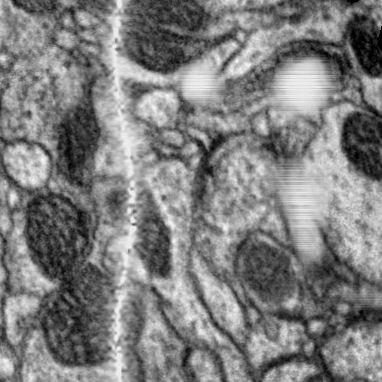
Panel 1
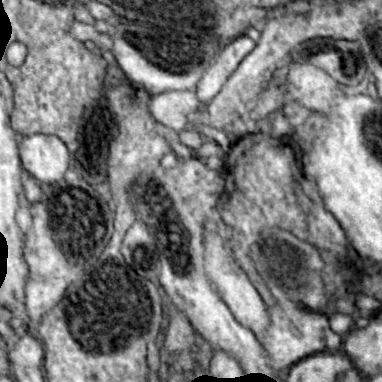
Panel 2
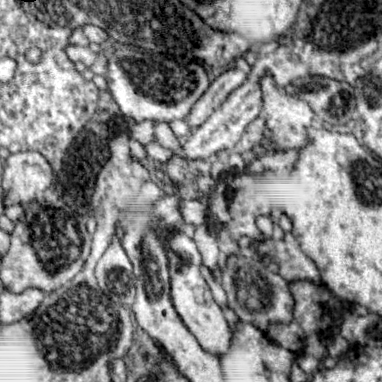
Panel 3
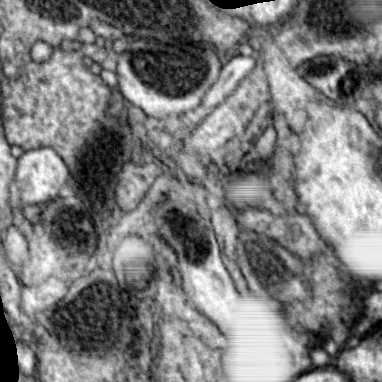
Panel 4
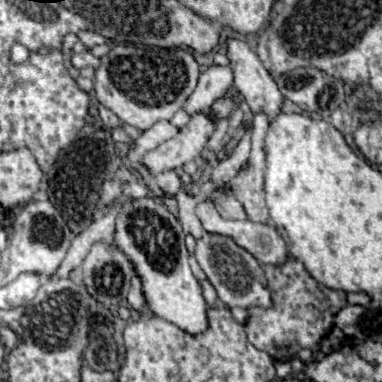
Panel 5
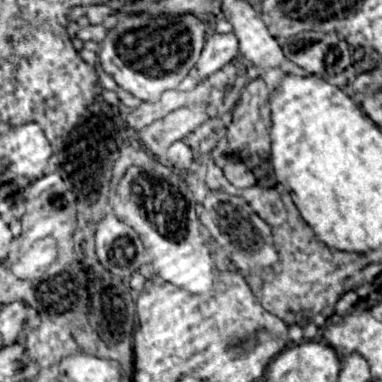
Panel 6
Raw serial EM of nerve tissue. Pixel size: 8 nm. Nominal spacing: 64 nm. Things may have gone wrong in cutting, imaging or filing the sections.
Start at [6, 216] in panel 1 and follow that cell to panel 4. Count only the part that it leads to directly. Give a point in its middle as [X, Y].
[16, 244]

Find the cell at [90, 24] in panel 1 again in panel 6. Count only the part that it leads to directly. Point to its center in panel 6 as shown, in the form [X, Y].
[97, 14]

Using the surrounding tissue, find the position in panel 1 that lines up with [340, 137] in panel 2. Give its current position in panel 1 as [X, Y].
[323, 141]

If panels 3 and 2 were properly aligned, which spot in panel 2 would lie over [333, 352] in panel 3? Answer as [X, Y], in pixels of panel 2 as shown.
[363, 311]

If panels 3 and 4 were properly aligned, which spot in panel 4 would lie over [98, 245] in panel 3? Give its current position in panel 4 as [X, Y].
[115, 238]

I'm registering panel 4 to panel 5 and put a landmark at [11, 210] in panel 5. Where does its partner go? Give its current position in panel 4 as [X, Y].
[39, 208]

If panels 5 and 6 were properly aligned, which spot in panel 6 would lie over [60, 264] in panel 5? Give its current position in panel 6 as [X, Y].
[71, 237]

